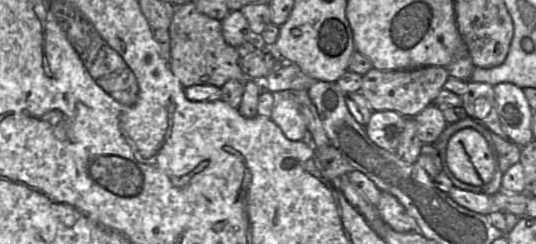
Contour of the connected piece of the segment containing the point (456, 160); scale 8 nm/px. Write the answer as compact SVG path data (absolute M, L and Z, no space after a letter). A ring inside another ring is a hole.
M471 128L451 136L446 147L446 163L456 179L473 186L488 184L496 167L488 142Z

